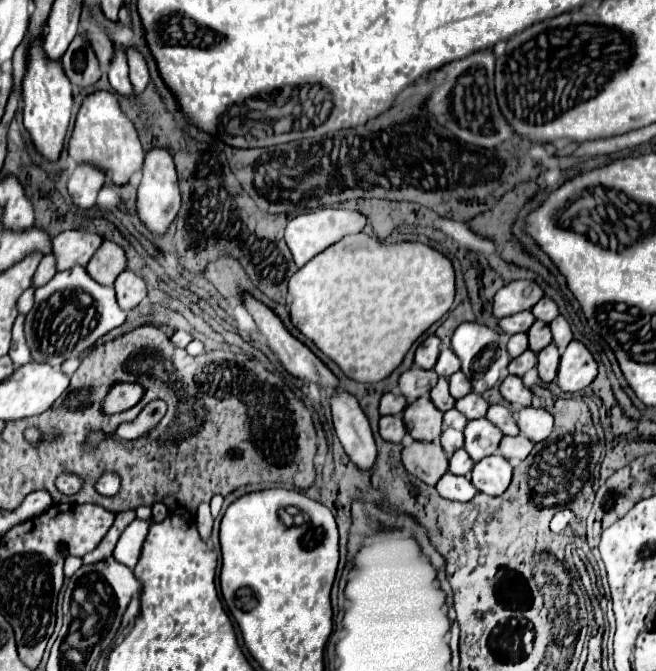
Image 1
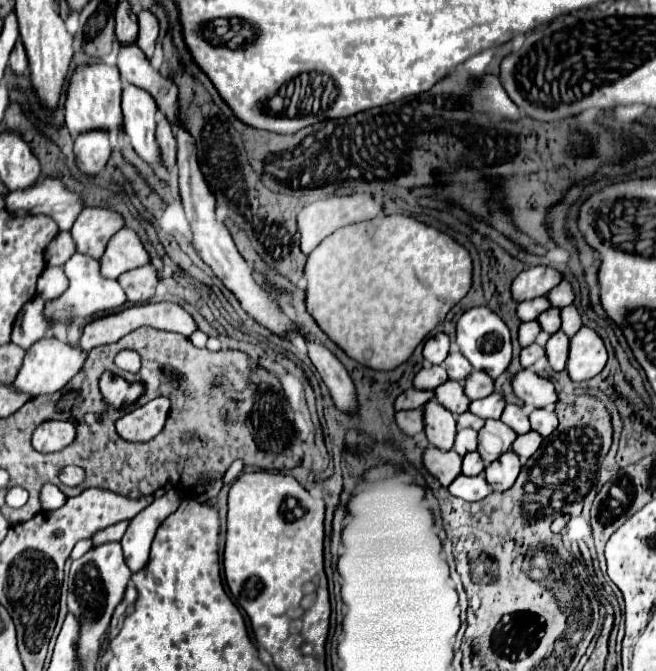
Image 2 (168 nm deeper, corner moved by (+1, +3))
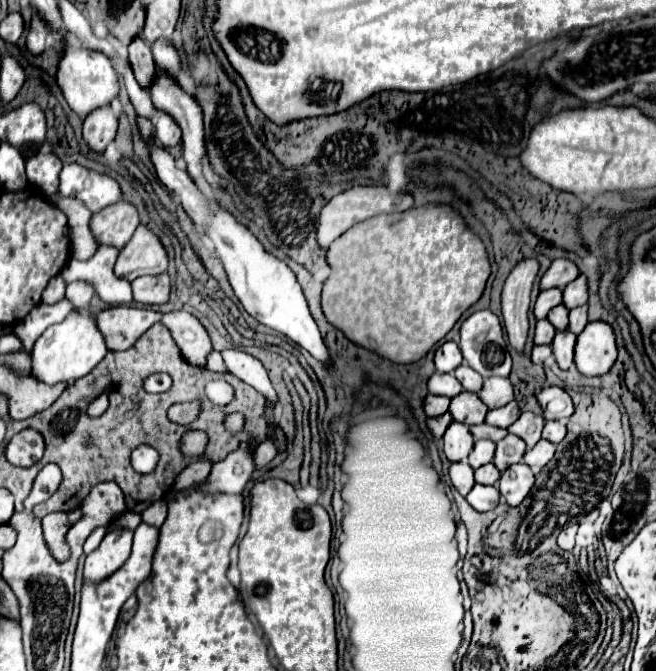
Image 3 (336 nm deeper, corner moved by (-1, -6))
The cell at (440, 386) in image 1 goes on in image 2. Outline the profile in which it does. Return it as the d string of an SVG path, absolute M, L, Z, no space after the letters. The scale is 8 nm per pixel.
M451 379L435 389L435 399L455 415L465 413L471 403L471 399L463 391L463 385L459 381L451 381Z

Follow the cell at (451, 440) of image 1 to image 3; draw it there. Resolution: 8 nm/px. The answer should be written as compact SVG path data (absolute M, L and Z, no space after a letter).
M475 440L475 446L469 454L469 466L471 468L479 468L487 462L491 462L491 456L495 452L495 442L491 440Z

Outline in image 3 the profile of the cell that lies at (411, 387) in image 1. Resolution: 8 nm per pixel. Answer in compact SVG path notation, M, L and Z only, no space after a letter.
M435 372L429 382L427 382L427 388L431 394L437 394L437 396L457 396L459 392L463 392L463 388L459 386L459 380L453 376L453 374L439 374Z

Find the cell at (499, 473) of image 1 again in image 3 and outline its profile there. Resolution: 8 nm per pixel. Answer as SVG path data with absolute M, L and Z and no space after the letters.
M511 464L505 472L501 472L499 492L509 506L519 506L523 502L523 496L527 496L531 490L533 482L535 476L527 464Z

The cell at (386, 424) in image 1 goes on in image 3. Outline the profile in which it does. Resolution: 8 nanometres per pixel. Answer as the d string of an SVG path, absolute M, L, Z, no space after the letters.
M445 412L445 414L441 414L441 416L427 418L427 428L429 428L429 432L431 432L435 438L441 438L443 432L445 432L445 428L447 428L447 424L449 424L451 420L453 420L451 414Z

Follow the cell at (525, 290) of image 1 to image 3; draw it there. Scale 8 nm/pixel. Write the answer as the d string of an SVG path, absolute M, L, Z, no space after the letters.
M555 260L551 262L549 270L543 274L539 282L539 290L549 290L549 288L563 288L569 282L573 282L579 276L579 270L573 262L569 260Z

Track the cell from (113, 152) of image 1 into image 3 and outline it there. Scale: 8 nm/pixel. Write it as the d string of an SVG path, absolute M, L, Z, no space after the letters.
M67 40L67 42L69 44L67 44L65 54L61 58L61 66L59 66L59 72L57 72L57 82L59 82L59 88L61 88L63 98L69 104L69 108L77 116L85 118L89 112L93 112L97 108L103 108L103 106L109 106L119 96L119 78L117 78L117 74L115 74L107 56L103 56L99 52L85 50L85 48L79 48L71 40Z

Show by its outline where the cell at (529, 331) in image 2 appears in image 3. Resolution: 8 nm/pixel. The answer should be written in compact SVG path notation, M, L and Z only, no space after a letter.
M539 320L535 326L535 336L533 336L533 344L541 346L541 344L551 344L555 336L555 328L551 328L551 324L547 320Z

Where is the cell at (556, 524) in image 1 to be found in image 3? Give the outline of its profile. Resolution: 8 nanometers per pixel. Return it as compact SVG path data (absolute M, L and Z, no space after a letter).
M568 524L557 537L557 544L564 551L571 551L575 546L575 536L578 531L577 524Z

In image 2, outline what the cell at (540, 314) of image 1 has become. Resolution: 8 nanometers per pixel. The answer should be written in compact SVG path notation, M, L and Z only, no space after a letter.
M561 281L553 291L549 291L549 301L551 301L551 305L553 307L559 307L559 309L563 309L563 307L567 307L567 305L571 305L573 303L573 299L575 299L575 293L573 293L573 287L571 287L571 283L569 281Z

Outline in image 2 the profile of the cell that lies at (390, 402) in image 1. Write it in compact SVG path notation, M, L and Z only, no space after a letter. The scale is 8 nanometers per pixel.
M407 389L405 393L401 393L395 401L395 409L417 409L423 407L425 403L429 403L429 399L435 399L435 391L421 391L421 389Z

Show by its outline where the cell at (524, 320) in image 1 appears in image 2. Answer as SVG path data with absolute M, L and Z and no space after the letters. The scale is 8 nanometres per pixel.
M543 295L543 297L537 297L533 301L519 303L517 315L519 315L521 321L533 321L533 319L537 319L537 315L541 315L543 311L547 311L549 307L551 307L551 303L549 303L547 295Z

